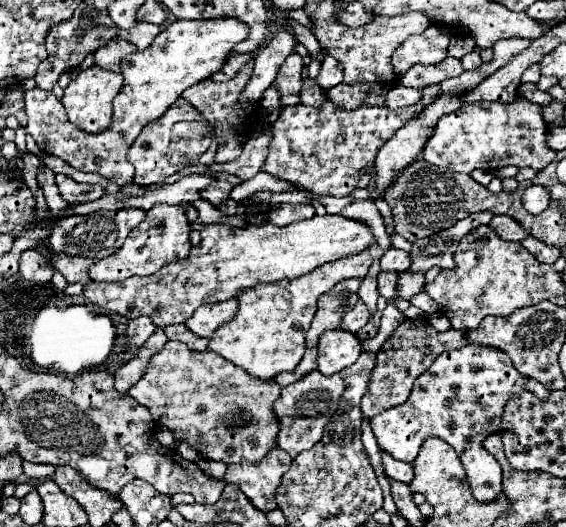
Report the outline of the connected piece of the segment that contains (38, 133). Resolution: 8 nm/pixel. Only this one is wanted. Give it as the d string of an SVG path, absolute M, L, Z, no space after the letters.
M237 18L175 20L147 50L133 52L121 60L123 88L113 100L113 124L109 130L87 134L77 126L71 126L63 104L53 96L53 92L33 88L25 92L27 132L45 154L59 156L73 168L81 172L95 172L119 186L129 184L133 182L133 166L127 160L127 150L139 136L141 128L147 122L161 118L165 110L177 102L185 88L219 72L233 54L233 46L243 42L247 36L249 30L245 30L245 22L237 22Z

